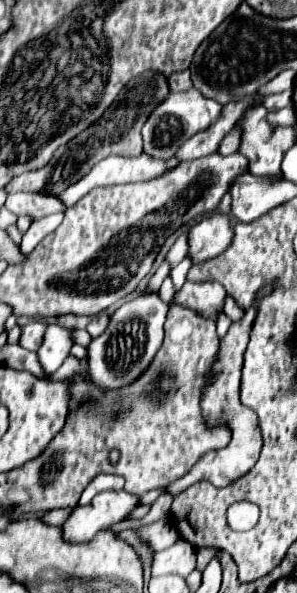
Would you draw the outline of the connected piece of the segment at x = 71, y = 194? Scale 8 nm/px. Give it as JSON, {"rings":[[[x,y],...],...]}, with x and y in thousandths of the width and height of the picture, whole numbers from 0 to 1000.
{"rings":[[[488,260],[461,266],[407,266],[407,263],[367,263],[313,280],[313,287],[279,297],[266,307],[192,327],[192,334],[212,341],[219,351],[239,351],[259,344],[286,327],[300,327],[327,314],[380,314],[380,310],[434,310],[434,307],[488,307],[508,300],[535,300],[556,290],[596,283],[609,270],[569,266],[569,270],[515,270],[488,266]]]}

